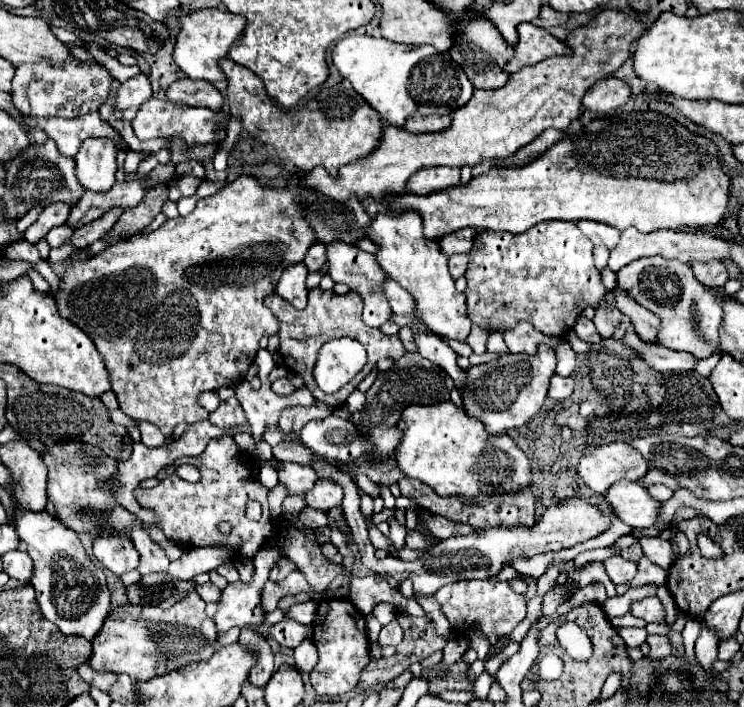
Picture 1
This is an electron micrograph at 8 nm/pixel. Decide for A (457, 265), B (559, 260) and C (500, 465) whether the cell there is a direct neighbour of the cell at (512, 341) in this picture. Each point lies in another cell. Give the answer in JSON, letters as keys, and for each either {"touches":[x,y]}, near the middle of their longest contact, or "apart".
{"A":"apart","B":{"touches":[532,326]},"C":"apart"}

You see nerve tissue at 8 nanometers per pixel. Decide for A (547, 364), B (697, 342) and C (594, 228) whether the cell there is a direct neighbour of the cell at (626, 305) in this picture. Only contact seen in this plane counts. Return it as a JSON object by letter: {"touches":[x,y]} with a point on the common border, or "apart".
{"A":"apart","B":{"touches":[644,308]},"C":"apart"}

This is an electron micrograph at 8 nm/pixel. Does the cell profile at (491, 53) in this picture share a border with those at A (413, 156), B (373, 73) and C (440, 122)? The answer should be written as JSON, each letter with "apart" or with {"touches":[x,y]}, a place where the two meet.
{"A":{"touches":[495,88]},"B":{"touches":[462,69]},"C":"apart"}

